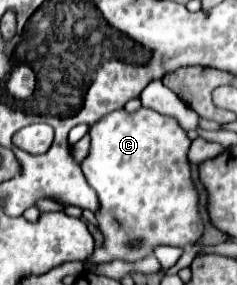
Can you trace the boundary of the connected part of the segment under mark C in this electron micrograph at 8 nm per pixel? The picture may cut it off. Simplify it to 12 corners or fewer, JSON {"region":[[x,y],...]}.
{"region":[[148,107],[90,127],[82,169],[104,247],[138,261],[202,237],[178,121]]}

